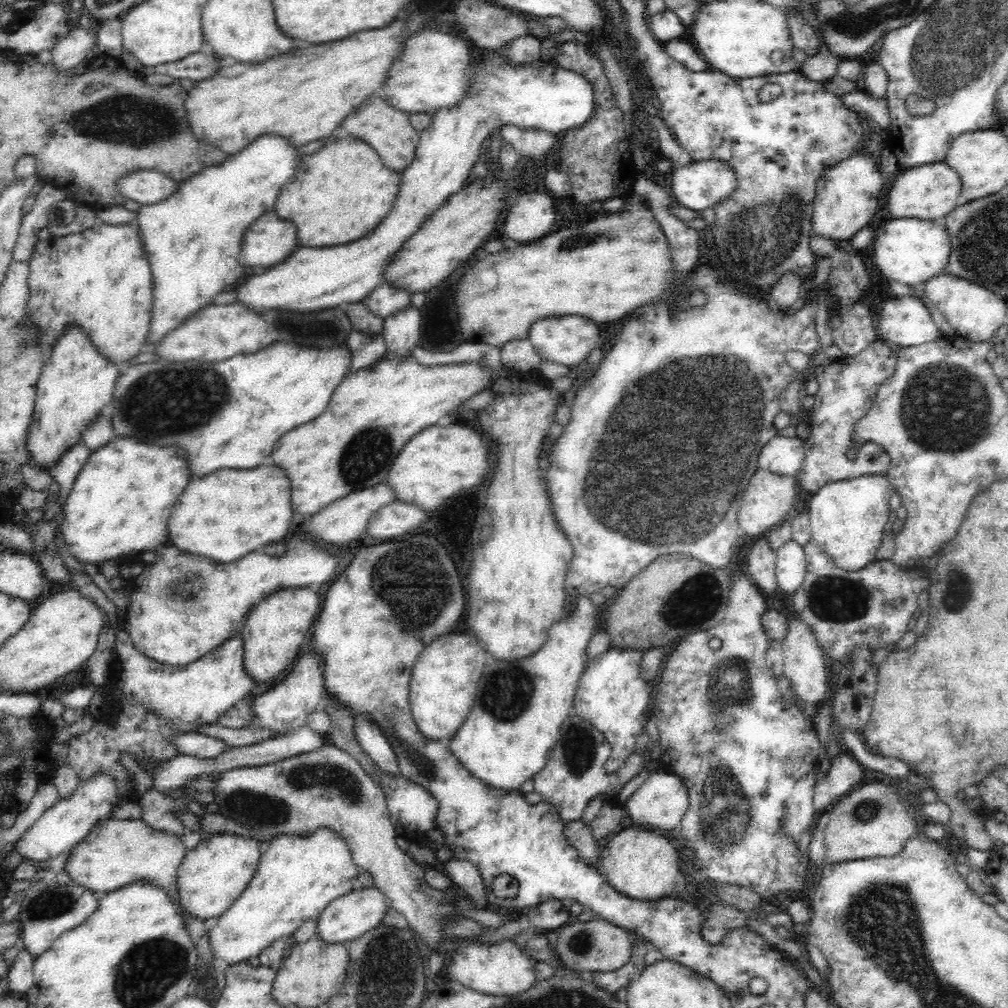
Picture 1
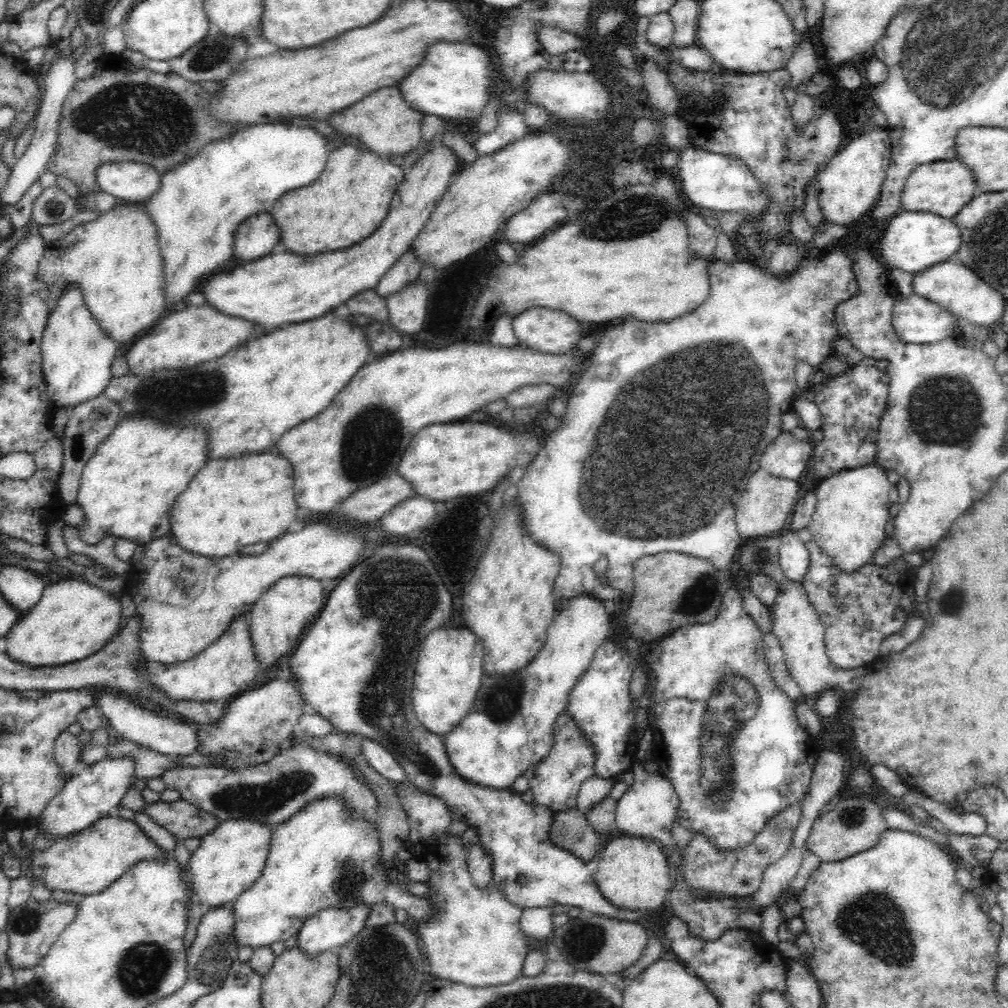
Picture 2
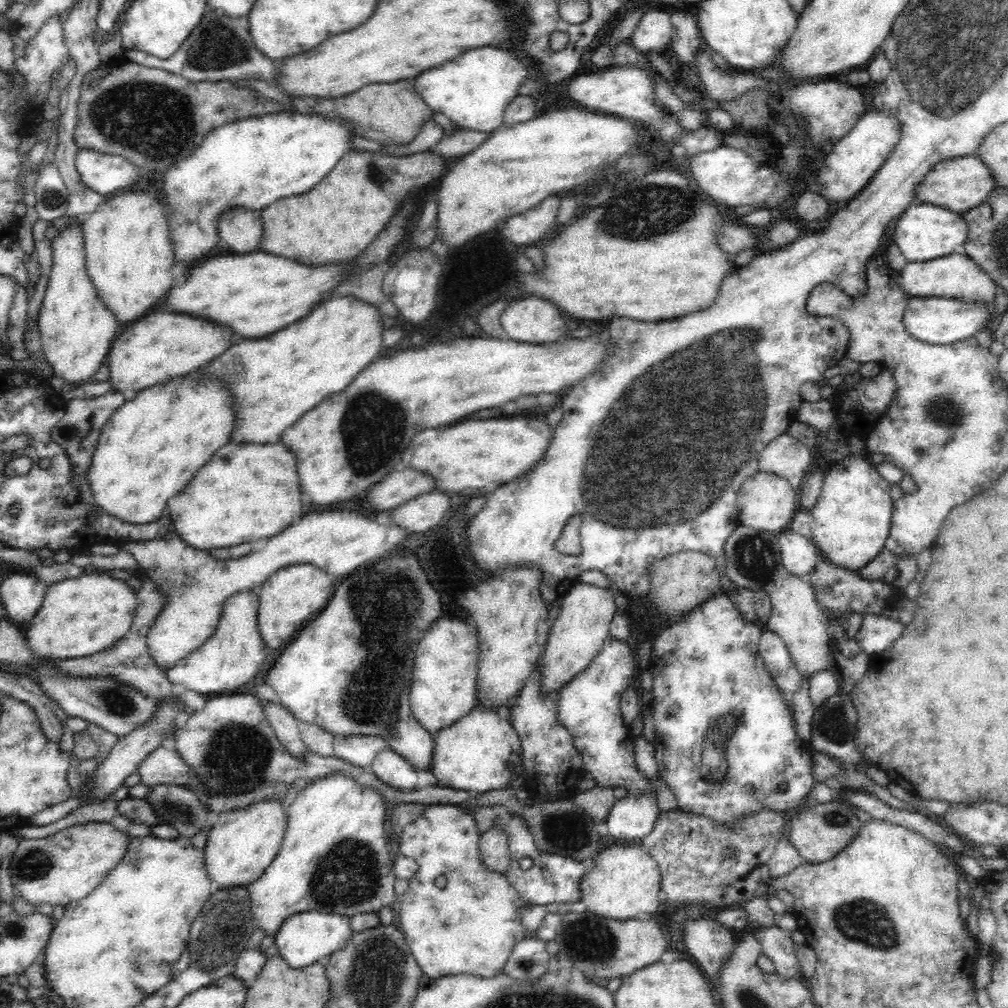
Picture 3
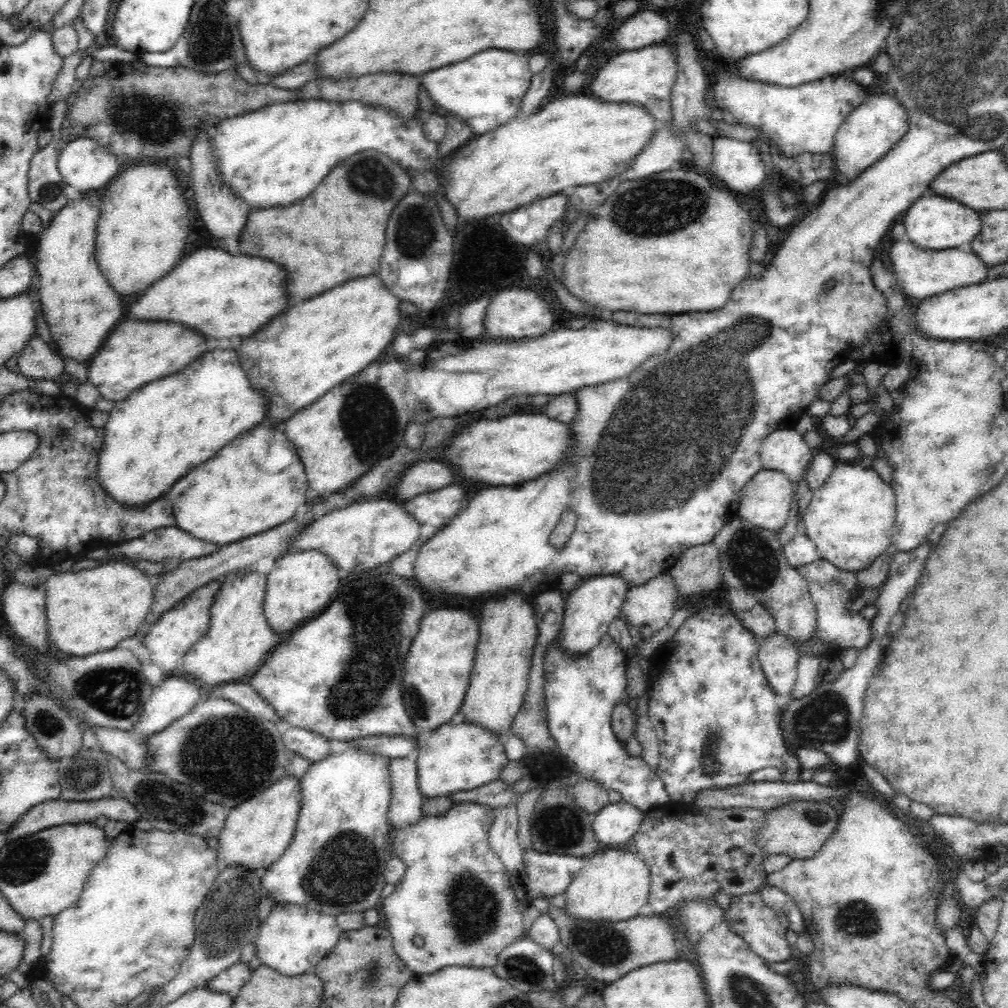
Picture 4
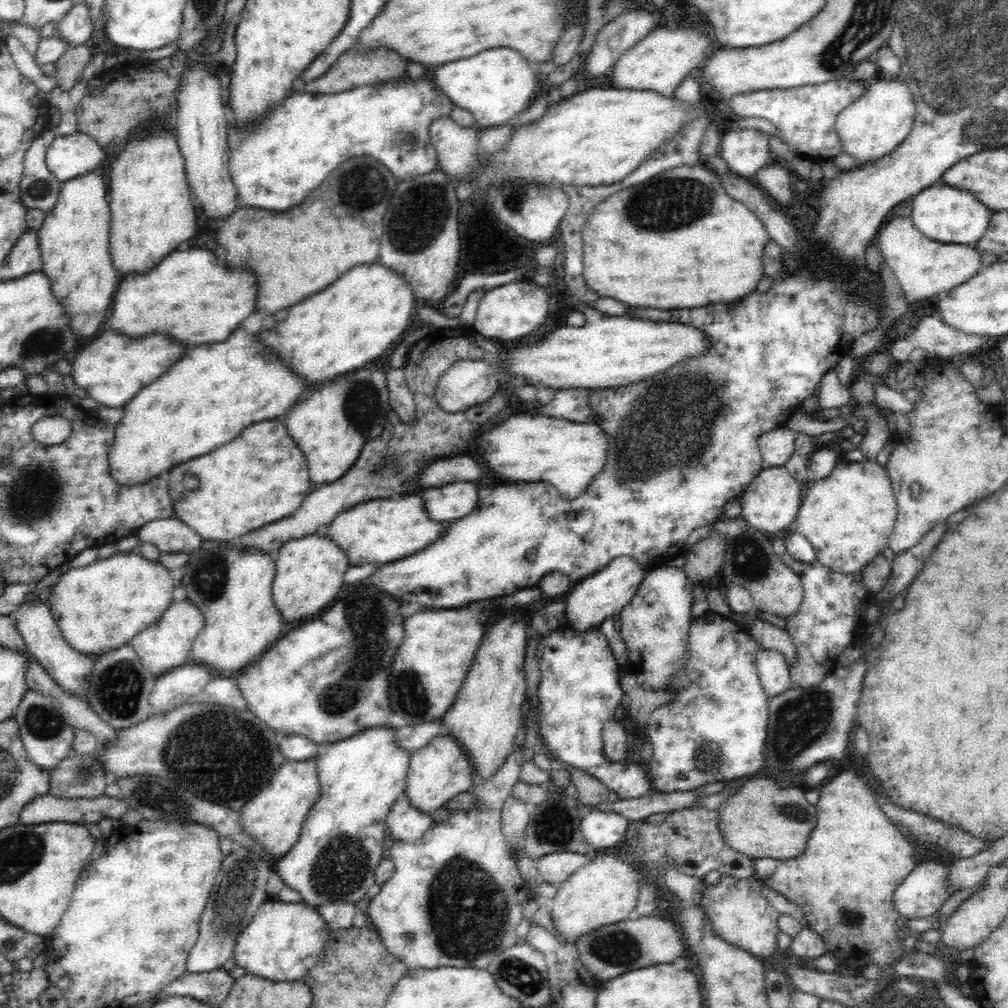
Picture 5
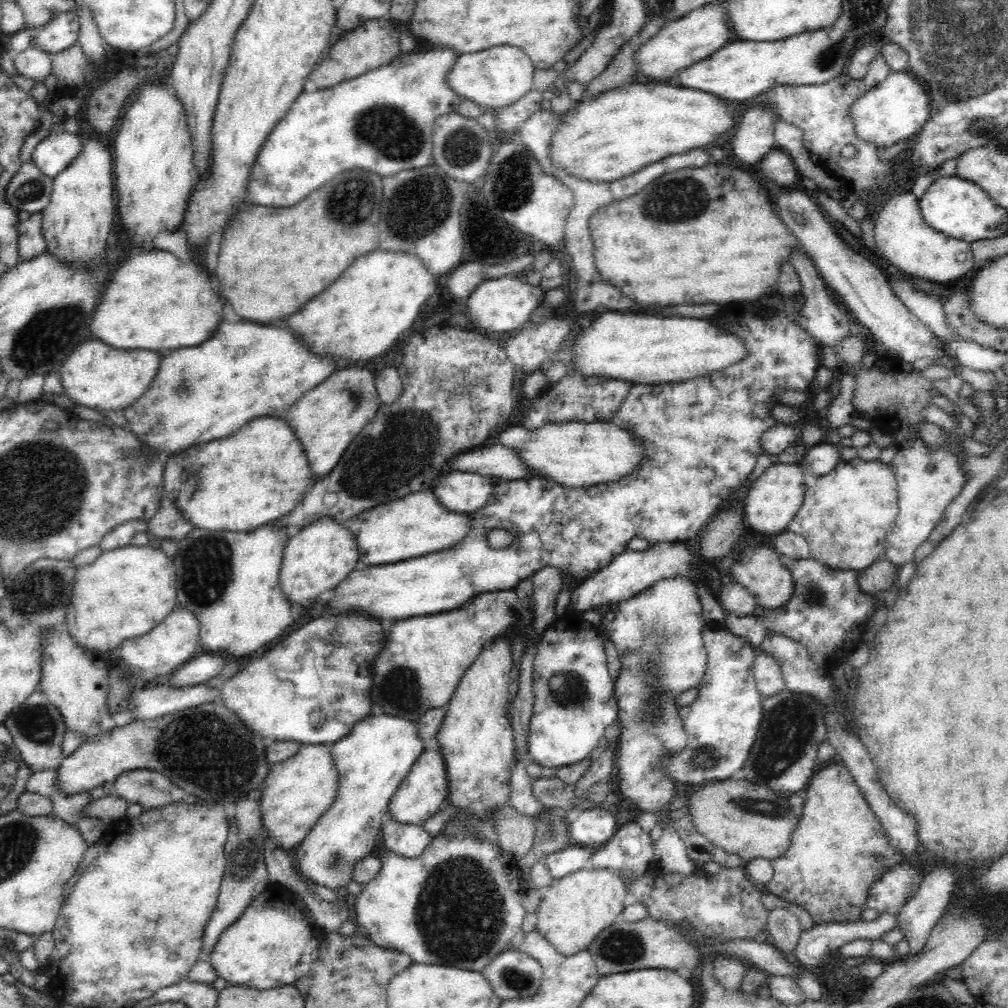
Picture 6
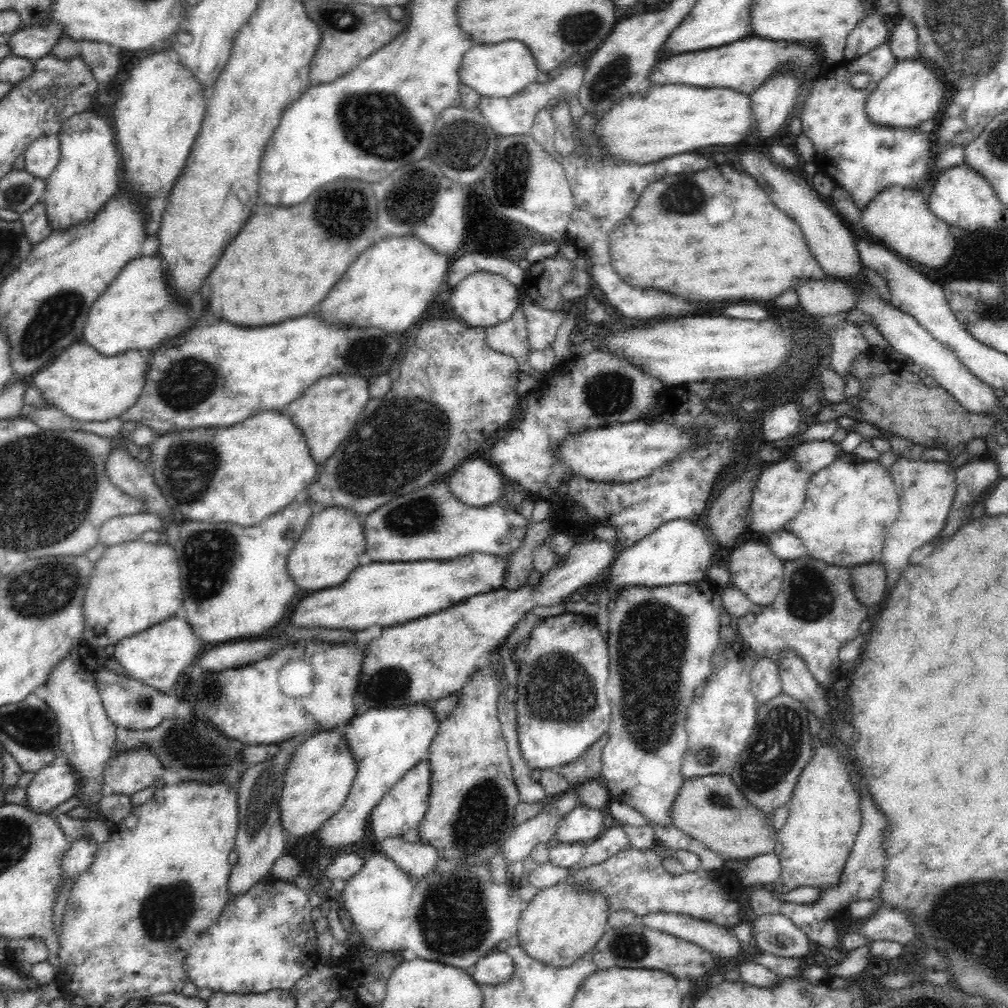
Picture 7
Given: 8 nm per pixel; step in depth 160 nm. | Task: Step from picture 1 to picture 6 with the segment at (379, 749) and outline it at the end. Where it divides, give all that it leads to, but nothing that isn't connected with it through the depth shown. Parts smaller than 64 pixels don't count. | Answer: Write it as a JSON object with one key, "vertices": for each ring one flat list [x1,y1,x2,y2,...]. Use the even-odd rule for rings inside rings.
{"vertices":[[385,819,381,831,385,850,406,858,420,857,433,839,423,825,402,824,392,819]]}

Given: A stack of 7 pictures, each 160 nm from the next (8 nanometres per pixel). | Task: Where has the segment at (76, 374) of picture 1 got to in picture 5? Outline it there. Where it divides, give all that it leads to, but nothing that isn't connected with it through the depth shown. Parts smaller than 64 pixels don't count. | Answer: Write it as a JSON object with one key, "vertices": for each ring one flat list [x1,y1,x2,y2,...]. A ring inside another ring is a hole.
{"vertices":[[90,170,86,174,80,174,76,178,62,182,56,205,45,212,44,223,37,230,40,253,42,253,42,272,49,278,54,296,63,304,66,314,70,317,70,327,76,333,77,340,80,340,80,345,94,339,102,331,120,278,119,273,114,269,112,255,110,255,112,216,108,188,101,174,101,170]]}

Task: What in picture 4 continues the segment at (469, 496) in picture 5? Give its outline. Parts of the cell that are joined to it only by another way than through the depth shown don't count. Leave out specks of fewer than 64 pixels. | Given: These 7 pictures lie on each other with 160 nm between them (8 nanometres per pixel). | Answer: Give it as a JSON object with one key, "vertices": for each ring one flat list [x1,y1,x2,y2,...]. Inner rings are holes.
{"vertices":[[460,481,404,503,406,510,421,524,421,536,432,536,462,510,462,502,466,502,466,496]]}

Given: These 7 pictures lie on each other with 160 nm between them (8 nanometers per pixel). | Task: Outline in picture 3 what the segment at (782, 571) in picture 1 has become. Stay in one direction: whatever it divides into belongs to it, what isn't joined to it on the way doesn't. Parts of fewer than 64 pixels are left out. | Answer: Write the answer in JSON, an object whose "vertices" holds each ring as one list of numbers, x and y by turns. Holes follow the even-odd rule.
{"vertices":[[790,528,780,532,778,540,785,569,801,578,809,577,818,559,811,541]]}

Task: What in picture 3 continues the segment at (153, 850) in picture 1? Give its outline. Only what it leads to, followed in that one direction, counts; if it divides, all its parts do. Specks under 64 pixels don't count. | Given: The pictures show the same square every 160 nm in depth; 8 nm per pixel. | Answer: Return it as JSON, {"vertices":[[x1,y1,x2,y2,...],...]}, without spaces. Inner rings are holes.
{"vertices":[[86,822,62,828,54,834,48,834,46,838,19,838,17,849,9,857,8,875,15,892,35,907,46,903,52,906,66,906,68,903,76,903,77,900,88,896,100,880,122,860,128,848,129,834,118,831,109,822]]}

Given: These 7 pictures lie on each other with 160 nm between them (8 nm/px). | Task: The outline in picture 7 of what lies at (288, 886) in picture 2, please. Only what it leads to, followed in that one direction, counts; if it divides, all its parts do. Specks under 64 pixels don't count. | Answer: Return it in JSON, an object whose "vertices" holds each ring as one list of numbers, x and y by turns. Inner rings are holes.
{"vertices":[[426,703,405,705,401,708,361,709,345,726,346,741,357,764,346,804,314,833,326,848,344,850,364,842,370,812,411,768,426,759,430,746,438,734,439,722]]}

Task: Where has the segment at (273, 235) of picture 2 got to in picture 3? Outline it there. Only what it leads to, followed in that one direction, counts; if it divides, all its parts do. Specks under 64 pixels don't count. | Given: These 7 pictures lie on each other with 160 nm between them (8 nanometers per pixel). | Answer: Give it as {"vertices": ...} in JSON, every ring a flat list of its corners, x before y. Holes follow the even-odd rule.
{"vertices":[[231,207,220,214,217,221,217,235,234,252,254,252,262,236,261,212,242,207]]}

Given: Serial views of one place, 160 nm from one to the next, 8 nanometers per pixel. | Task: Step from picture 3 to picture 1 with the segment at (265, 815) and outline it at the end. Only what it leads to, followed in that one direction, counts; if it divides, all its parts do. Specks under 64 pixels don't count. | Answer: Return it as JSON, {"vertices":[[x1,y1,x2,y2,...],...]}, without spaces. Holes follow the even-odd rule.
{"vertices":[[229,832,202,834,201,841,195,848,187,851,178,867,177,885,180,904,177,905,180,910,183,908,183,912,187,912,189,916,195,916,202,920,219,917,223,912,226,912,252,880,260,862,264,845,265,843,253,834,247,836,230,834]]}

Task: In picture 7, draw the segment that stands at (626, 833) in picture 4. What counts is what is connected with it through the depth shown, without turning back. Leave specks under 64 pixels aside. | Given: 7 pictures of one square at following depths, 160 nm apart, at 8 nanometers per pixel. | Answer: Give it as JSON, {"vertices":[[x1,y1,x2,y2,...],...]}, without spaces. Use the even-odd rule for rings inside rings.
{"vertices":[[575,807,566,817,556,822,552,842,588,842,598,838,604,829,606,828,602,825,602,812,599,809]]}

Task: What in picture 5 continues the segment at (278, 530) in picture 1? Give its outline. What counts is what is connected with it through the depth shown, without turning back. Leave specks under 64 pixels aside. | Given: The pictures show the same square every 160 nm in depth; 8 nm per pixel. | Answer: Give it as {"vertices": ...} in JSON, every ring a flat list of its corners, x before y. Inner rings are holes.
{"vertices":[[262,422,262,424,250,424,246,426,242,438,234,438,234,442,222,444,210,454,190,458,182,464,177,464,168,472,168,490,175,516,184,524,194,529,203,540,219,542,229,542,236,537,252,532,264,524,276,522,288,514,292,514,304,500,304,496,310,492,310,478,308,478,308,468,306,468,306,458,298,446,294,446,292,438,286,436,284,426,276,426,276,422],[282,442,282,448,288,450,260,450,260,448,270,448,272,444],[184,474,196,476,200,482,192,490,184,490]]}

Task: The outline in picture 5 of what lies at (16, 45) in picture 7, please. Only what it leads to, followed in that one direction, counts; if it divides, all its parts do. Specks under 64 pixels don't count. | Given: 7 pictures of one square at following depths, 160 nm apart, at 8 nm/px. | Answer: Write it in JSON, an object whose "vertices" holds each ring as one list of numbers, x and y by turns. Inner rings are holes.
{"vertices":[[82,1,74,5,57,23,54,32,68,46,82,45,90,39,93,26,88,17,88,7]]}

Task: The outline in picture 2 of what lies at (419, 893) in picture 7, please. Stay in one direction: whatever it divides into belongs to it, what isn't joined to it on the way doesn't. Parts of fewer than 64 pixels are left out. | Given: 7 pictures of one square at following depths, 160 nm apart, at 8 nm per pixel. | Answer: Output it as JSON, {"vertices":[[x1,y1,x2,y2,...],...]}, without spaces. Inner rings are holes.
{"vertices":[[401,783,398,784,397,795,400,797,404,811,408,813,409,835,404,842,404,848,428,865,428,880,424,882,428,891,420,899,430,903,432,916,428,920,416,919,418,928,416,932,426,950,430,974,434,978,446,978,468,986,496,986,516,980,518,976,522,976,522,964,529,952,526,945,527,937,524,936,519,925,524,908,512,904,493,882,482,888,474,884,467,865,470,847,468,842,463,840,462,835,448,831,455,816,442,798,424,793,418,788,406,790]]}

